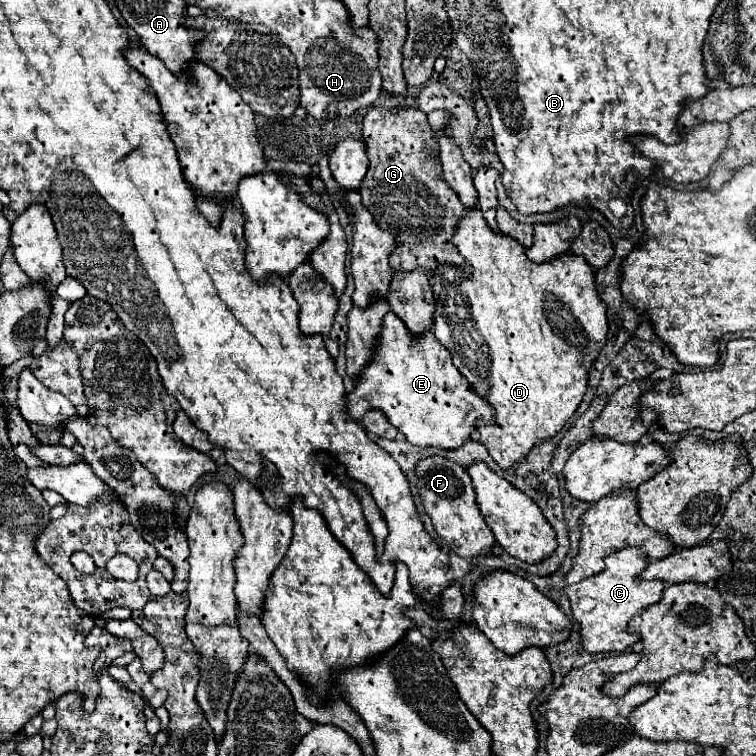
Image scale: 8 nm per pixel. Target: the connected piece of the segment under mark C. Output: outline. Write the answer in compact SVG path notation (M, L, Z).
M623 548L605 558L605 570L601 574L589 576L579 584L565 586L565 594L573 606L573 618L579 622L581 630L581 646L585 652L625 652L635 642L639 642L637 634L627 632L629 620L661 600L665 582L639 580L639 574L647 566L647 556L637 548Z

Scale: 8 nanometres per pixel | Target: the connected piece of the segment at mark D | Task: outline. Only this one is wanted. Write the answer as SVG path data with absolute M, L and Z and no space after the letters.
M471 206L459 218L453 244L471 266L471 276L465 278L465 270L457 270L457 266L441 266L437 274L431 274L433 296L437 298L433 334L451 352L453 364L475 392L495 408L493 424L479 422L479 442L501 468L513 470L513 464L537 442L557 434L583 400L587 372L605 346L607 308L597 296L593 270L585 258L565 252L541 264L529 262L525 248L515 238L489 228L479 206Z

